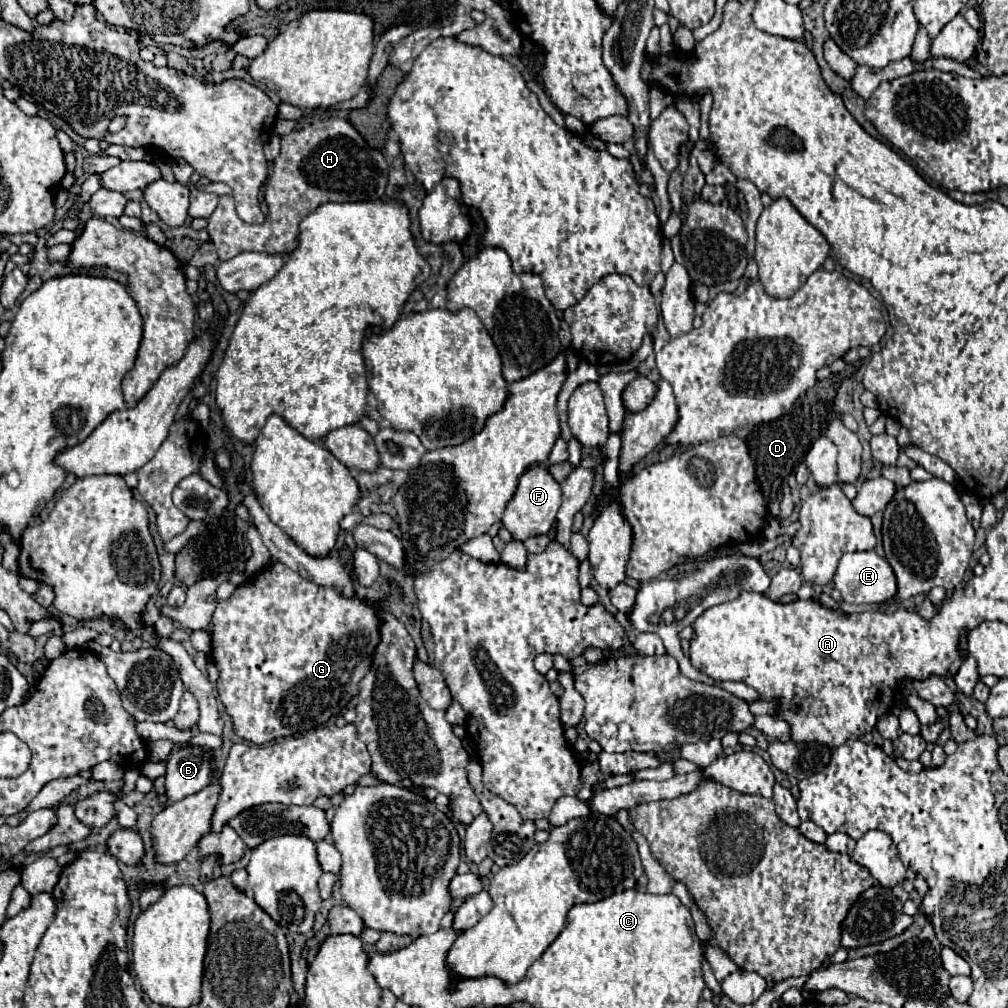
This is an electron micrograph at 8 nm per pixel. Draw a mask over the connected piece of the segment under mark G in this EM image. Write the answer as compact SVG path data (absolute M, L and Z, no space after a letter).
M278 561L246 579L232 597L220 601L212 627L210 655L220 671L216 683L220 701L232 717L234 733L256 745L302 735L338 715L358 693L358 683L368 673L372 651L378 645L376 607L356 597L340 597L336 589L320 587Z

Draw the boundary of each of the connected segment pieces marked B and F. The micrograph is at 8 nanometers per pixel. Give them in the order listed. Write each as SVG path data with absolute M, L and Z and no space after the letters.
M186 745L170 755L164 777L168 803L176 803L210 785L210 759L202 747Z
M544 465L530 467L520 477L520 485L504 511L502 525L512 533L512 537L516 541L526 541L536 535L546 535L552 529L552 525L556 523L556 513L558 513L560 503L562 503L562 491L560 491L558 481L554 481L550 477L550 473L546 471Z

